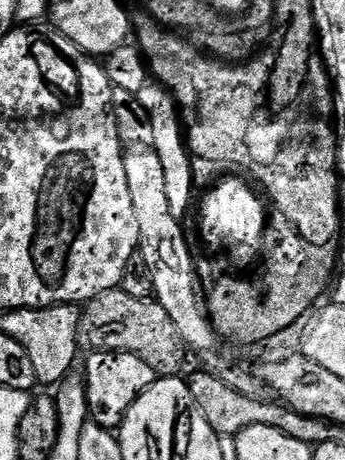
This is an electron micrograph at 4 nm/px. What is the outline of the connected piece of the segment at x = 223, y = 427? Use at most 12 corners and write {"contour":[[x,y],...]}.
{"contour":[[197,369],[186,382],[219,436],[270,425],[301,438],[302,417]]}

